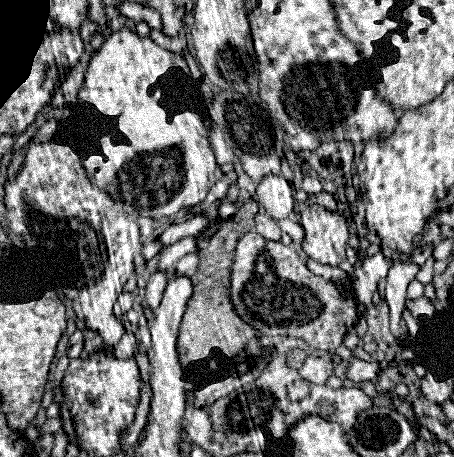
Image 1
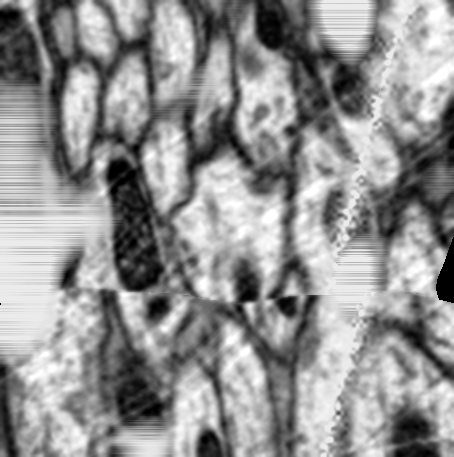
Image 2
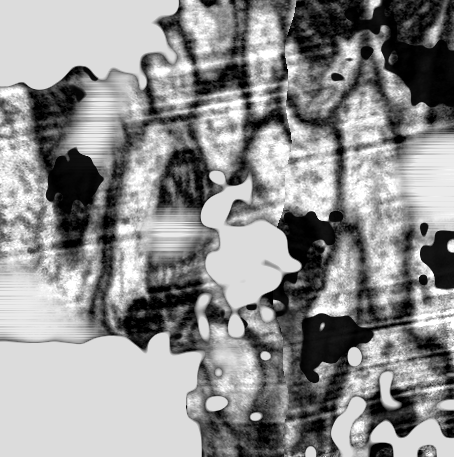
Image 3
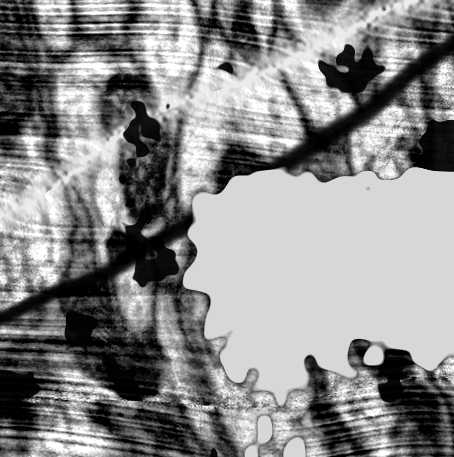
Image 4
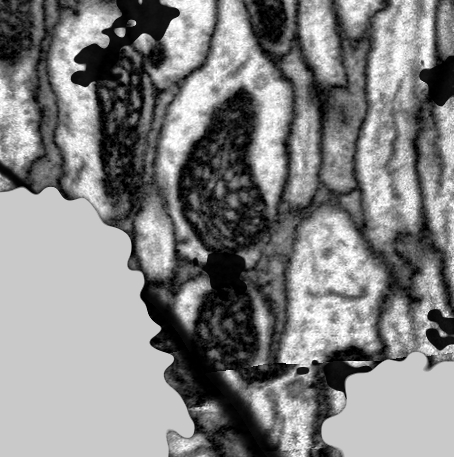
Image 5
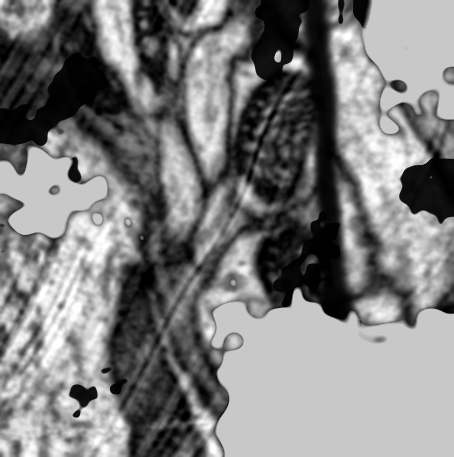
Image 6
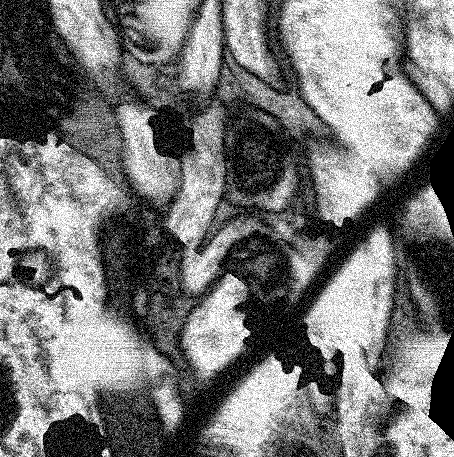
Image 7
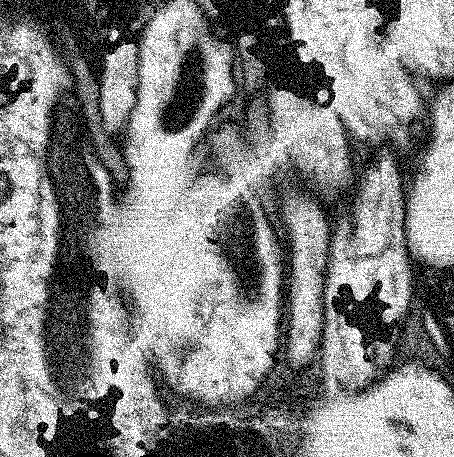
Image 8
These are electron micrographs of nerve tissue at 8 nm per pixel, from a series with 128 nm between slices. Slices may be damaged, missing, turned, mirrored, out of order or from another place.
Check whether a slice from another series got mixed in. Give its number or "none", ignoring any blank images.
1

